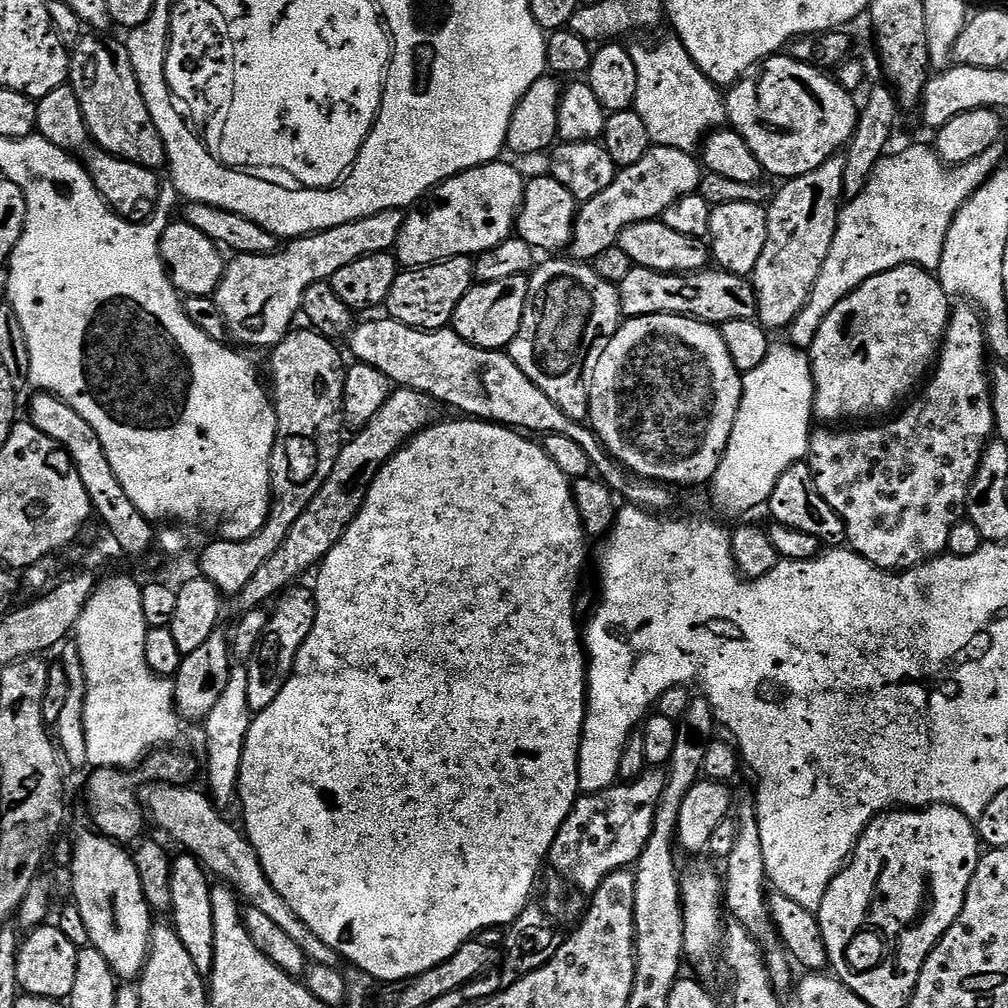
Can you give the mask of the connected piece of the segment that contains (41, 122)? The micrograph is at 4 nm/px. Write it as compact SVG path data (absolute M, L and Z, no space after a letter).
M71 86L50 90L50 94L46 94L38 101L36 105L36 132L42 138L46 138L46 142L58 146L62 151L69 154L78 154L84 169L90 174L90 178L94 182L100 197L110 205L113 212L117 212L125 220L140 222L145 218L151 217L157 211L156 203L160 200L160 180L156 177L159 176L157 169L147 168L146 166L136 165L132 161L126 161L113 153L108 153L107 150L93 143L93 139L89 136L86 118L82 114L82 107L78 102L78 95L76 95Z

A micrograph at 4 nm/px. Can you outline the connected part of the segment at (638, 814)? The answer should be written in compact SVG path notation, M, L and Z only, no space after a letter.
M645 770L637 780L617 782L601 792L577 796L548 852L547 863L550 868L552 864L552 872L569 885L577 884L575 887L581 893L591 894L602 886L610 873L635 865L650 839L666 780L664 774L651 776L651 771Z

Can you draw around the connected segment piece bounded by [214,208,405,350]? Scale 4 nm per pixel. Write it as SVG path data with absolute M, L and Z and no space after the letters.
M399 208L394 210L382 210L382 214L374 214L370 218L358 218L354 222L346 222L346 226L334 226L330 230L325 232L314 232L310 236L298 236L287 241L288 244L285 246L277 247L275 252L270 254L236 254L231 257L224 265L224 273L220 279L220 284L215 290L214 299L216 302L216 311L220 313L220 317L224 320L224 327L226 329L227 335L229 337L233 336L237 340L235 343L249 344L252 348L265 348L265 350L271 350L276 347L276 345L281 344L284 341L285 336L289 332L293 331L294 325L292 324L296 320L296 315L299 317L301 315L302 309L304 307L304 295L306 290L310 290L310 286L315 284L322 284L331 281L334 274L338 274L338 270L342 270L342 266L350 266L350 262L358 262L358 258L366 258L370 254L382 254L383 252L392 252L396 247L398 242L398 234L402 230L404 225L405 213Z

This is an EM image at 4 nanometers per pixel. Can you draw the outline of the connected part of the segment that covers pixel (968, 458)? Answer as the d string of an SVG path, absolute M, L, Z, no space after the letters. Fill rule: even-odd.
M972 306L953 307L948 318L948 328L944 331L944 343L938 352L938 359L934 364L934 371L930 379L923 385L922 391L909 403L901 416L893 415L889 424L880 424L877 428L864 428L868 426L844 426L839 432L836 426L820 426L813 431L808 441L808 454L806 463L811 472L816 475L818 482L818 494L826 498L828 505L842 518L848 535L847 543L851 551L857 552L862 558L866 558L876 568L885 570L907 570L925 564L928 560L934 560L937 556L948 552L950 542L950 530L965 519L964 507L968 501L970 482L974 482L974 474L978 470L978 462L986 450L986 446L993 439L996 431L994 406L992 405L992 392L990 383L990 363L986 355L986 341L984 338L984 322L979 312Z

